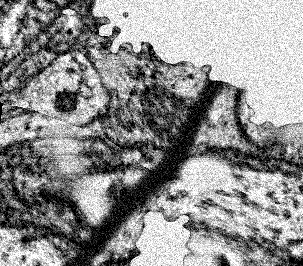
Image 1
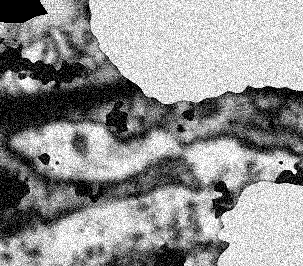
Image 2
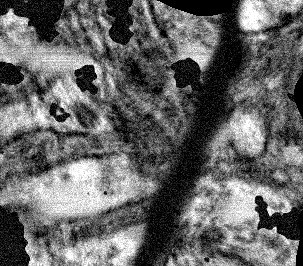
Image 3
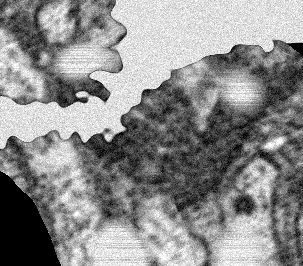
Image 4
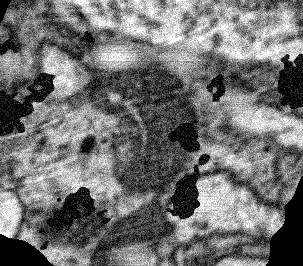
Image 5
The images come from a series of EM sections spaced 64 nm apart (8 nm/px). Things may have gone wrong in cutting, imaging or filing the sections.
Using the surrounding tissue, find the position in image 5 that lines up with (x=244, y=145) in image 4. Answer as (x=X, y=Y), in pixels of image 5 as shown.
(x=163, y=240)

